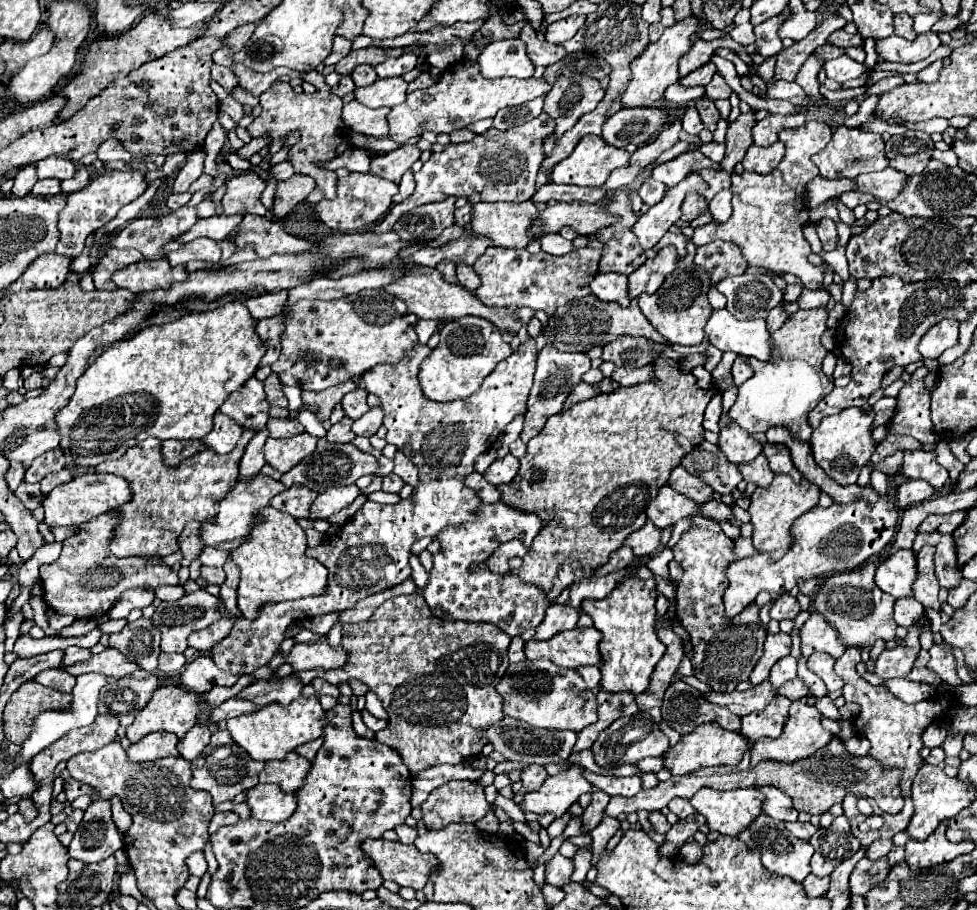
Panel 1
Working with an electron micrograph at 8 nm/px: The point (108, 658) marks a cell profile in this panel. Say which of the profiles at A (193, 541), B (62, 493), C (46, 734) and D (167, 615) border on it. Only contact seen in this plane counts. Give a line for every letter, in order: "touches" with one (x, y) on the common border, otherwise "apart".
A: apart
B: apart
C: touches (93, 672)
D: apart

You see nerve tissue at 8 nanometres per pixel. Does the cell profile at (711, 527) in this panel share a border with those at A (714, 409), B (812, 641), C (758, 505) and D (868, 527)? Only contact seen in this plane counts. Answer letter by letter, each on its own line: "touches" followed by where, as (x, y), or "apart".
A: apart
B: apart
C: apart
D: touches (724, 591)

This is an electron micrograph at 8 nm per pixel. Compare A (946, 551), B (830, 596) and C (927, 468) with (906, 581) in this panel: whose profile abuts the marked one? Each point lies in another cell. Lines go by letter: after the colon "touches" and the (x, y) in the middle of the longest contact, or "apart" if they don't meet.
A: apart
B: touches (874, 575)
C: apart

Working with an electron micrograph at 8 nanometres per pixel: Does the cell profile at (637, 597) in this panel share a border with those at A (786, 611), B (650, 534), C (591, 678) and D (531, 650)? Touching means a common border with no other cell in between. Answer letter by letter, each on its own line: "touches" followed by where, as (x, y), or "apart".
A: apart
B: apart
C: touches (600, 676)
D: touches (598, 643)

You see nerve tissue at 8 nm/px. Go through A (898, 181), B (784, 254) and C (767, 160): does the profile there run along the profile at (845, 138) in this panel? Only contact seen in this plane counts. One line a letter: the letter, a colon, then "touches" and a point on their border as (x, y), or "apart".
A: touches (872, 171)
B: touches (820, 151)
C: apart

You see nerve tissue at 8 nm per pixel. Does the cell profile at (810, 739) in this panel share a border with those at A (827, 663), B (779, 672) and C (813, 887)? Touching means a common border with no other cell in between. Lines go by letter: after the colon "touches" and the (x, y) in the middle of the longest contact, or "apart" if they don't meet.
A: apart
B: apart
C: apart

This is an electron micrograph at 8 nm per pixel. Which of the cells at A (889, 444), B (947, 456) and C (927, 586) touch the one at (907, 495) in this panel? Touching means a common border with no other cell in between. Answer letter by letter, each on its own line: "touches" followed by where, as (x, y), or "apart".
A: apart
B: apart
C: apart

